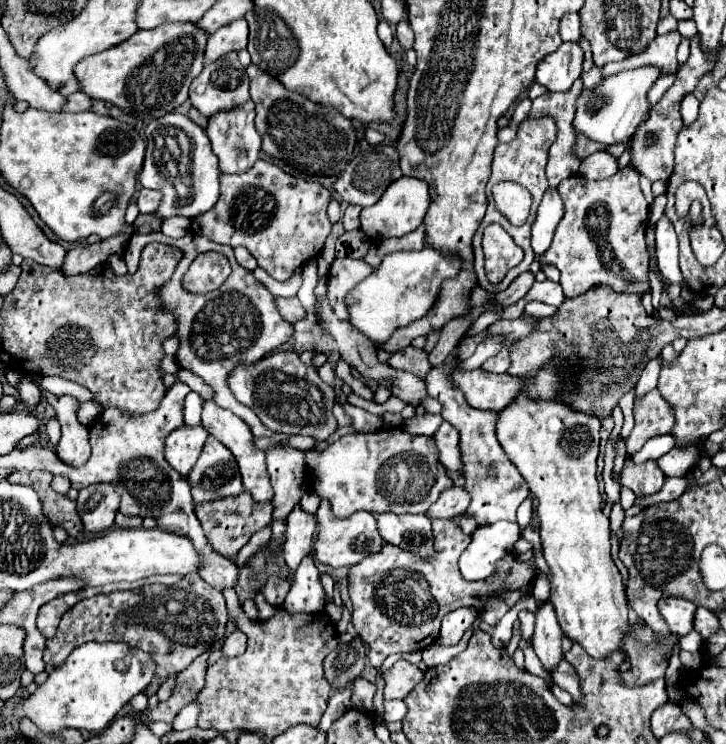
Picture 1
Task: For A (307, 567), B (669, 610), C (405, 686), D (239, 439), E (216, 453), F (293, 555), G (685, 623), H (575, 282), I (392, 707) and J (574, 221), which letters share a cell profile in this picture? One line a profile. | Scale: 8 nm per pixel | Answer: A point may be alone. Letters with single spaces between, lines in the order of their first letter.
A
B G
C
D
E
F
H J
I

